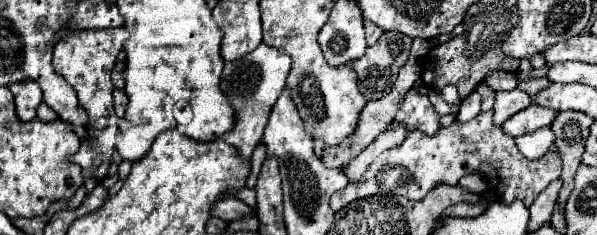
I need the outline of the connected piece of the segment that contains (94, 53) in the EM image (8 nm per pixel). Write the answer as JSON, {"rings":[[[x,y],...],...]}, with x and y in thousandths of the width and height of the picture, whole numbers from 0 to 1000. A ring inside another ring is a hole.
{"rings":[[[164,119],[164,128],[124,128],[114,153],[101,162],[90,196],[90,298],[111,332],[111,349],[127,383],[131,400],[131,434],[134,451],[147,477],[151,528],[147,528],[147,587],[137,604],[134,638],[124,655],[127,698],[137,706],[141,749],[157,749],[164,766],[171,766],[184,715],[188,689],[188,647],[194,638],[194,587],[198,570],[204,570],[208,553],[214,553],[214,519],[208,502],[198,502],[191,477],[191,443],[188,443],[188,340],[184,340],[184,306],[194,272],[194,247],[204,213],[208,170],[214,162],[211,119]],[[168,664],[171,689],[168,706],[157,706],[157,672]]]}

